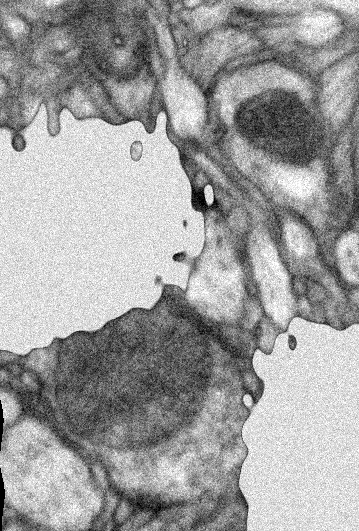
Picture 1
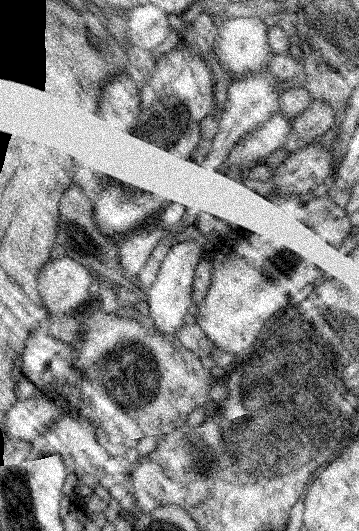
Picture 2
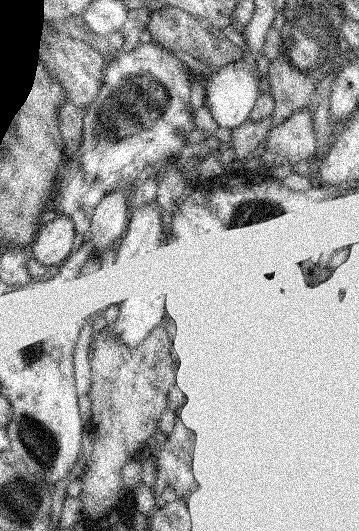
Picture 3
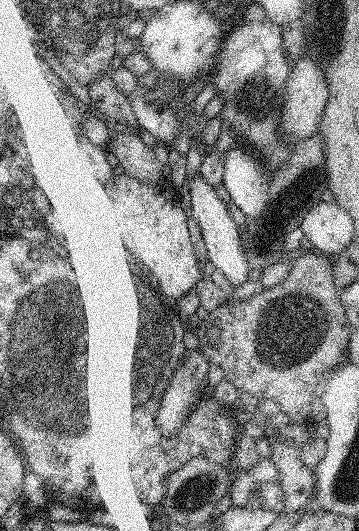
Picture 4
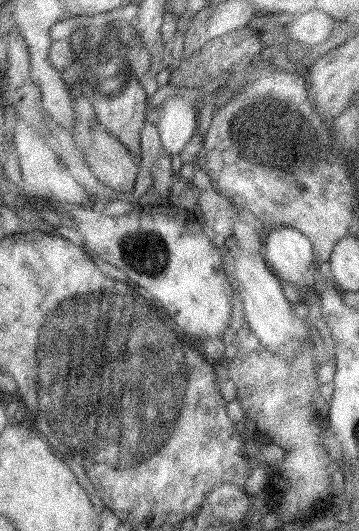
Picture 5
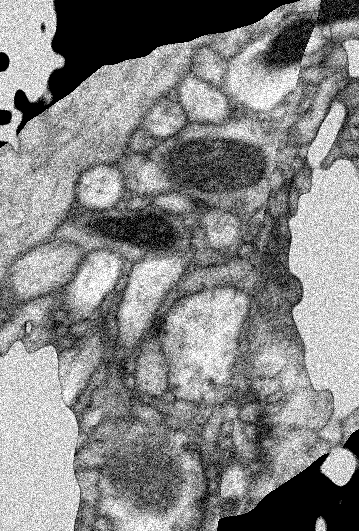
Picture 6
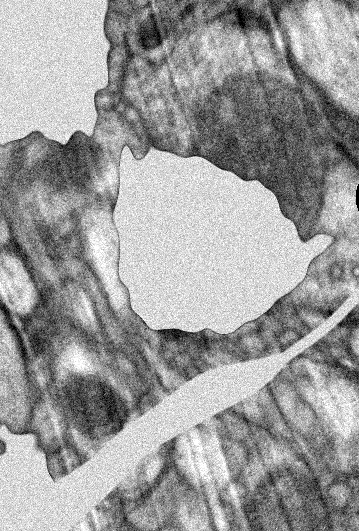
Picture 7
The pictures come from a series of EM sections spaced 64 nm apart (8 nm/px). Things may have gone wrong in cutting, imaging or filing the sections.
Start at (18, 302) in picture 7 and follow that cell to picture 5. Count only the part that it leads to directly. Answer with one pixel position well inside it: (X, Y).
(354, 265)

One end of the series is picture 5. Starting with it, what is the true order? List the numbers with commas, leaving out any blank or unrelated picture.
5, 3, 1, 7, 2, 4, 6

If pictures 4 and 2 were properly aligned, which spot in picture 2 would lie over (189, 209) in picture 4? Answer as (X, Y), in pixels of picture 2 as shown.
(208, 259)

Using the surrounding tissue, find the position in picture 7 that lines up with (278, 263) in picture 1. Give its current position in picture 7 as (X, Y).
(98, 269)

